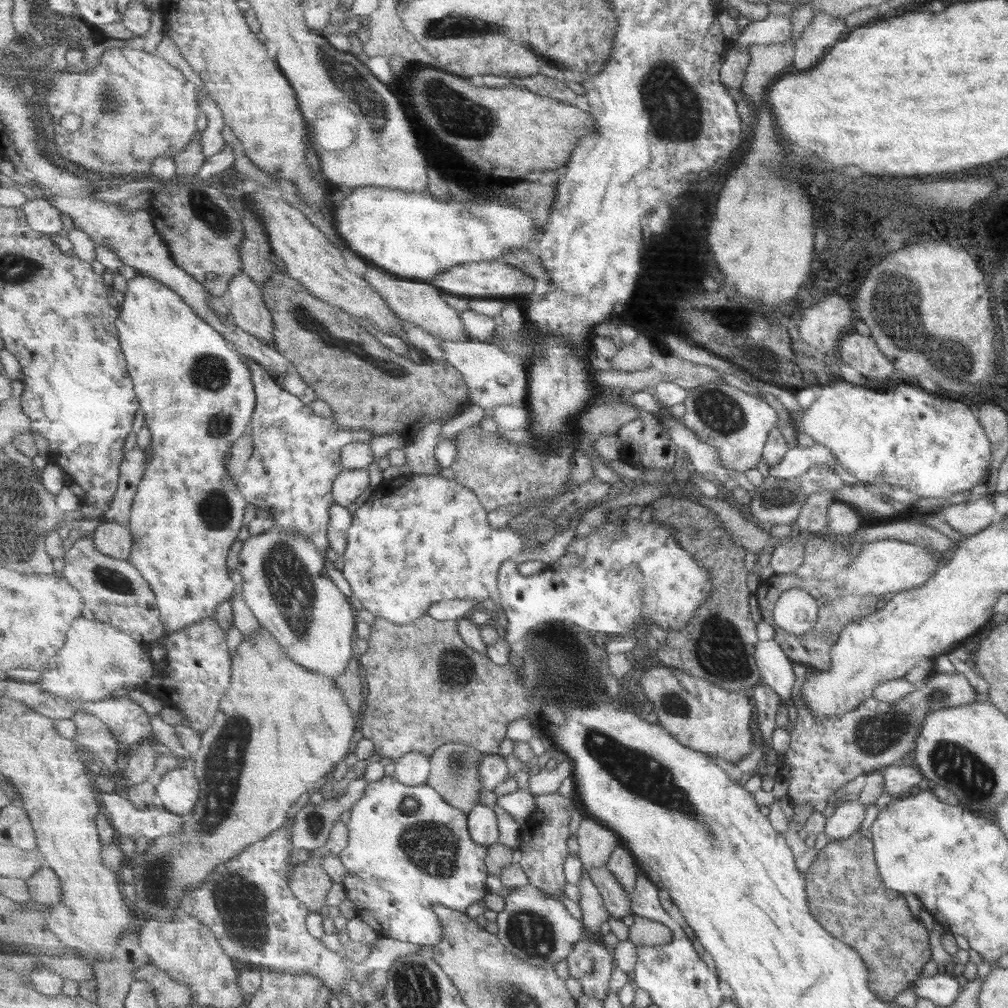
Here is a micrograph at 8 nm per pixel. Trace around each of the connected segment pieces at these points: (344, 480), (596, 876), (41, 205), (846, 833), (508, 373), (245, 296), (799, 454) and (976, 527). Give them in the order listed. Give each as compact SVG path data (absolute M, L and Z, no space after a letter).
M344 469L336 480L333 493L338 505L352 506L371 487L369 469Z
M606 865L590 869L590 876L604 895L606 906L617 919L634 916L633 900L626 887L618 880L612 869Z
M44 196L29 200L23 209L34 230L48 235L56 235L64 230L63 212Z
M860 800L836 803L834 813L826 819L825 830L831 841L847 839L864 822L866 805Z
M441 339L441 347L446 351L448 361L465 377L471 388L471 398L487 413L503 404L518 404L529 394L530 368L515 356L507 353L500 345L479 340L453 341Z
M243 270L229 288L231 316L244 330L275 345L275 322L259 284Z
M819 442L812 447L792 446L777 465L769 468L769 476L790 482L795 476L805 474L811 466L826 465L833 470L834 459L832 452Z
M991 495L978 500L966 501L960 504L948 505L940 516L961 536L969 537L985 529L999 516L994 510Z

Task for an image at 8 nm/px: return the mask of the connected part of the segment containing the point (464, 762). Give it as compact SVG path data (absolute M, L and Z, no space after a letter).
M446 743L431 756L432 770L429 784L439 790L452 806L470 814L482 800L482 790L485 786L480 769L484 757L485 753L469 744Z

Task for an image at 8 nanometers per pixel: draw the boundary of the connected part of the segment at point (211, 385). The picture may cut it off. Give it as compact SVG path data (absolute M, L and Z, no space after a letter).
M143 274L129 282L127 301L123 306L123 313L118 324L120 324L119 331L123 341L123 351L127 355L135 389L138 391L141 407L145 413L146 423L144 425L153 432L154 449L152 464L147 468L145 480L140 483L133 506L131 529L134 533L135 546L129 562L142 572L142 576L150 582L152 590L155 590L161 608L160 612L162 612L162 622L166 624L166 628L170 632L180 631L214 617L217 614L218 606L230 601L233 594L238 592L236 582L231 576L230 568L228 568L228 556L230 556L232 546L240 538L242 526L244 526L244 516L248 510L248 499L240 490L238 480L231 475L228 459L234 445L242 436L251 432L259 398L253 382L253 370L251 366L248 366L243 355L207 319L202 318L178 291L160 282L157 278Z

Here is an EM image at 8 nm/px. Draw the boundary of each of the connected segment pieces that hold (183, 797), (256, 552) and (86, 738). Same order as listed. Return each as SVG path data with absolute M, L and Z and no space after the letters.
M178 766L157 779L159 796L164 807L179 815L188 816L200 802L203 788L192 766Z
M274 526L264 534L254 535L244 542L244 550L239 556L238 572L244 576L242 596L256 614L266 630L288 651L288 654L308 670L338 678L345 673L354 658L354 636L356 614L350 599L340 590L338 584L328 576L326 560L320 547L314 541L299 535L294 529Z
M80 710L73 718L77 726L77 741L90 748L96 758L102 760L112 772L119 771L120 740L104 719Z

